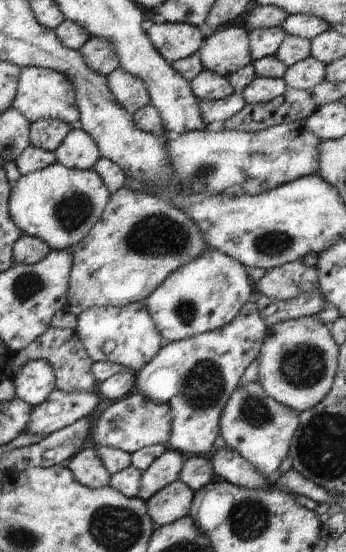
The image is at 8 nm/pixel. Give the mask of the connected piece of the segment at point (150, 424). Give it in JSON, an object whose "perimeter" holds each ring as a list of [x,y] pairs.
{"perimeter":[[[133,391],[101,413],[101,417],[94,422],[90,435],[91,446],[112,447],[133,454],[138,449],[153,444],[167,445],[171,430],[171,409],[165,403],[151,401],[150,398]]]}

